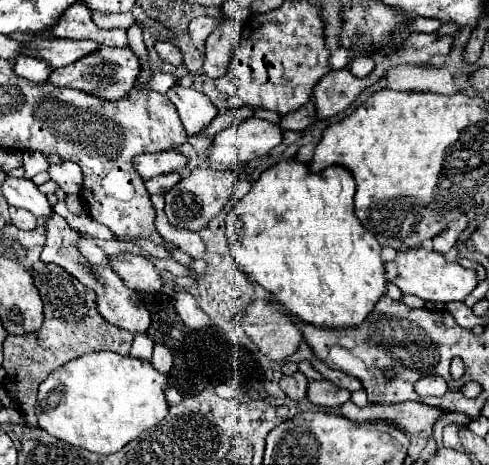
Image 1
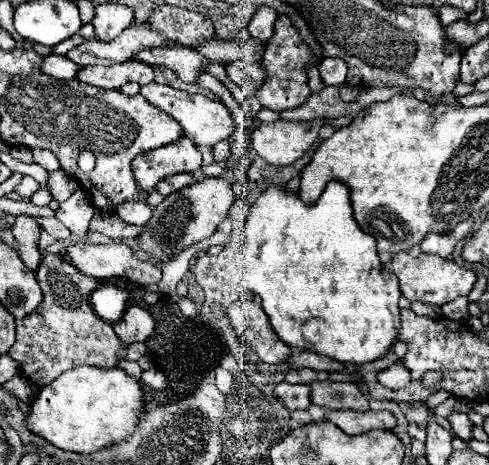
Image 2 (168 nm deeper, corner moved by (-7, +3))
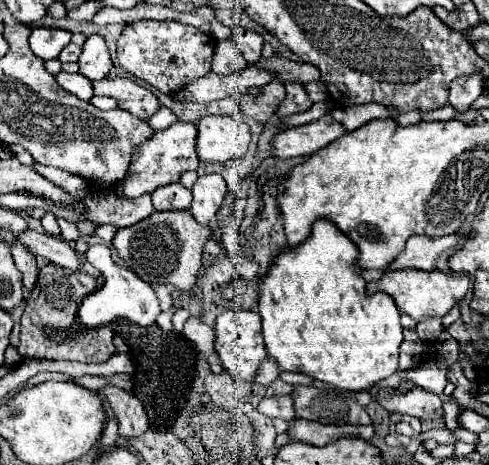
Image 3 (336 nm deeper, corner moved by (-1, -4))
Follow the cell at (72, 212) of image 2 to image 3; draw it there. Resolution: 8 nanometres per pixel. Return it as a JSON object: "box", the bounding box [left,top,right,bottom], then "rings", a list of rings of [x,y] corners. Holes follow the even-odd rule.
{"box":[77,245,161,329],"rings":[[[91,245],[89,251],[85,253],[85,257],[93,267],[97,267],[103,273],[105,285],[99,291],[95,291],[91,297],[85,297],[85,301],[81,303],[79,313],[77,313],[77,323],[81,329],[93,329],[99,325],[109,325],[113,319],[129,319],[131,323],[135,323],[139,327],[149,327],[155,323],[161,309],[159,309],[159,299],[157,299],[151,285],[141,281],[127,267],[117,265],[111,259],[111,251],[107,245]]]}

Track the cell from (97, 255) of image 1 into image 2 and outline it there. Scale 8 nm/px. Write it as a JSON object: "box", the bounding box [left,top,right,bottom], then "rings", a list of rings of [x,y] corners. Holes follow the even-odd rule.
{"box":[39,218,69,240],"rings":[[[39,218],[39,222],[41,222],[41,228],[45,228],[51,236],[61,238],[61,240],[69,238],[69,230],[63,224],[59,224],[59,220],[55,220],[55,218]]]}

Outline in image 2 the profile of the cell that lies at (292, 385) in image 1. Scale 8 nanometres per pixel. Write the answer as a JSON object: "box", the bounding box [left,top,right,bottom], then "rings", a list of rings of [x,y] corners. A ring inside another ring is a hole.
{"box":[275,382,311,410],"rings":[[[279,382],[275,388],[275,396],[283,400],[291,410],[303,410],[311,406],[311,388],[307,384],[289,384]]]}

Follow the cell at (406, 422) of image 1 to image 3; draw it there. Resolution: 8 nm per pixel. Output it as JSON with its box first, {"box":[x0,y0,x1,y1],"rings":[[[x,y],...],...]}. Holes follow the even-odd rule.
{"box":[287,419,373,447],"rings":[[[295,419],[287,427],[289,441],[301,441],[301,443],[311,443],[317,447],[327,445],[333,439],[341,437],[359,437],[363,441],[369,441],[373,437],[373,425],[367,427],[357,427],[357,425],[321,425],[305,419]]]}

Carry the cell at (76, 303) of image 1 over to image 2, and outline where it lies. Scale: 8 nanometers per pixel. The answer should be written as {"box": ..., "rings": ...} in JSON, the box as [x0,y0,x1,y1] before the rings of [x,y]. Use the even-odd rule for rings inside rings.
{"box":[9,254,147,388],"rings":[[[59,254],[43,256],[37,268],[37,282],[43,290],[43,304],[31,316],[17,320],[17,340],[9,350],[27,382],[43,388],[73,366],[93,364],[113,368],[121,358],[135,362],[145,354],[147,348],[143,342],[123,344],[111,324],[95,314],[89,296],[97,288],[97,282],[67,264]]]}

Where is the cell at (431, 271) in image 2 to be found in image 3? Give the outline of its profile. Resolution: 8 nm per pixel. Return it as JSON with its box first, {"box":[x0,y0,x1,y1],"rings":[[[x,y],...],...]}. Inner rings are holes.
{"box":[367,269,469,321],"rings":[[[417,269],[389,271],[389,273],[383,273],[383,277],[377,283],[367,283],[367,295],[379,293],[379,291],[387,293],[389,297],[393,297],[399,311],[413,317],[415,321],[447,315],[465,297],[467,289],[469,289],[467,275],[445,275],[439,271],[417,271]]]}

